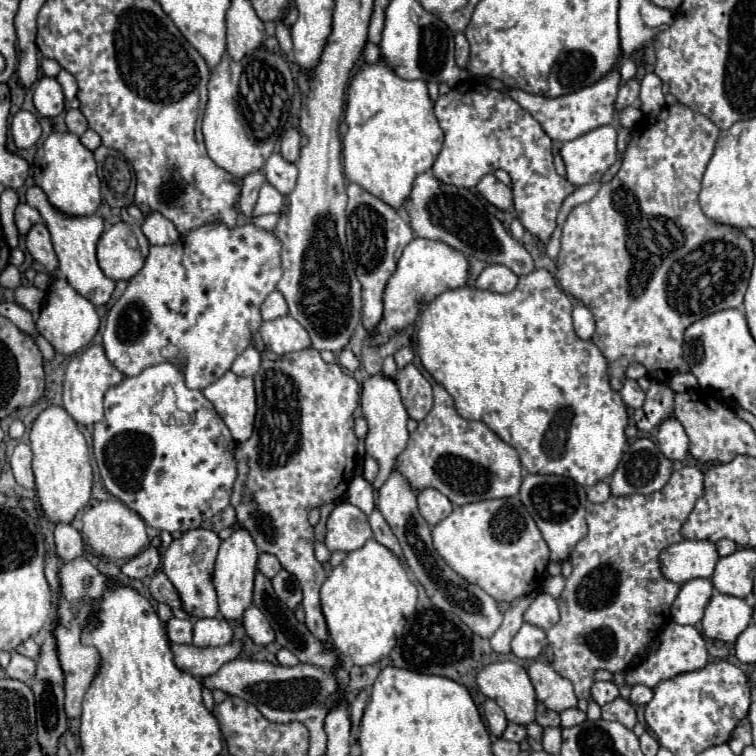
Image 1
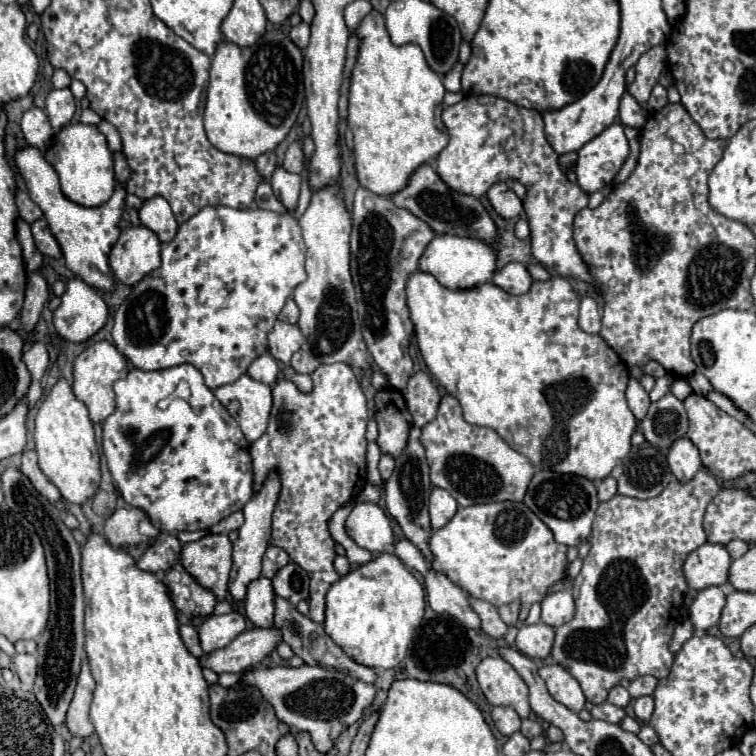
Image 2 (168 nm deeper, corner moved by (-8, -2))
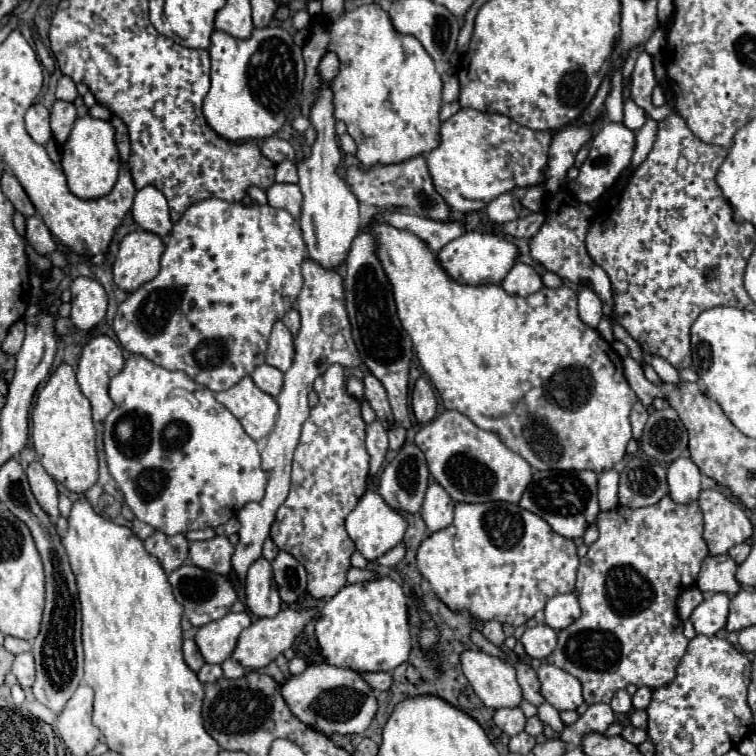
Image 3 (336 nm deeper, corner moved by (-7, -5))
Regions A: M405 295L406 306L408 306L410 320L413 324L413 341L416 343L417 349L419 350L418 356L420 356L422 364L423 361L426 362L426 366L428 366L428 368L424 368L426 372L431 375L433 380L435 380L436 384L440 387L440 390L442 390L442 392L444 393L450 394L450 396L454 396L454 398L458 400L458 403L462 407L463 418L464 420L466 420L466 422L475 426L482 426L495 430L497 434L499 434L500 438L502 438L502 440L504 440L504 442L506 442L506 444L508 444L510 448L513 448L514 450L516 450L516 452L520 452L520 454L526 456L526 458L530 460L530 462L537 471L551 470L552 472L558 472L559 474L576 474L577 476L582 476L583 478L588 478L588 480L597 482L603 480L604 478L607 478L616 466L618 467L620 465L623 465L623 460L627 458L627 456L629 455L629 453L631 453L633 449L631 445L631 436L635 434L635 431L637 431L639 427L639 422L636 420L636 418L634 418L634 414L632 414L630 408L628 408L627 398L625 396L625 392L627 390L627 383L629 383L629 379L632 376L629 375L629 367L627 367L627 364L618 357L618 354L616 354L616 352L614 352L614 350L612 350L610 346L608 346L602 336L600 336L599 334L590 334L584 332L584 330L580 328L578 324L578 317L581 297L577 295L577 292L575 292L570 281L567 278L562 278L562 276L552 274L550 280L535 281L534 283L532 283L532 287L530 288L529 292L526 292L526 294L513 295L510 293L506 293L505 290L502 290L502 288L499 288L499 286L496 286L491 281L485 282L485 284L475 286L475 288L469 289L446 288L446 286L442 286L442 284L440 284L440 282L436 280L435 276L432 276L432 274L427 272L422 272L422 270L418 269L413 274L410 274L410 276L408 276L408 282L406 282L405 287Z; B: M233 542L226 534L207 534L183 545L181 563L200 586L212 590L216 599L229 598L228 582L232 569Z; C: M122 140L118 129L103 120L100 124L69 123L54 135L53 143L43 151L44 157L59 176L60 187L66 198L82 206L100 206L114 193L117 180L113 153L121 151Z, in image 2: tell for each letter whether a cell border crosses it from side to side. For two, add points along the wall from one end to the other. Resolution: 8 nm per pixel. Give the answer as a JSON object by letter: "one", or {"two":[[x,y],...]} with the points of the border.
{"A":"one","B":"one","C":{"two":[[97,124],[98,129],[105,137],[107,147],[113,152]]}}

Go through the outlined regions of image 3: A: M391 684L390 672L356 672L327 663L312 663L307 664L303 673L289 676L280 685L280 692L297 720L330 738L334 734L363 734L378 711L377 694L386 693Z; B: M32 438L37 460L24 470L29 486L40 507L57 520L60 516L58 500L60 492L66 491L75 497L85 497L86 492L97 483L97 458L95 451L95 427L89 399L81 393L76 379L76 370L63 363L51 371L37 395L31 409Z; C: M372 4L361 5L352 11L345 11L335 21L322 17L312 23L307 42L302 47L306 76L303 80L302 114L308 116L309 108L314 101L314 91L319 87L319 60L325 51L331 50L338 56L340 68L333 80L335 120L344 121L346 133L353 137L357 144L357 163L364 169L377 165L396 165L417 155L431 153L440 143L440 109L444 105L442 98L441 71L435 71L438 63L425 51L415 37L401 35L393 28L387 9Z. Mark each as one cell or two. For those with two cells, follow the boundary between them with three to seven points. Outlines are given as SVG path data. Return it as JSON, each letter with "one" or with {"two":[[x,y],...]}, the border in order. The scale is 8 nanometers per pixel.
{"A":{"two":[[360,672],[360,676],[377,693]]},"B":{"two":[[38,459],[42,468],[61,489]]},"C":"one"}

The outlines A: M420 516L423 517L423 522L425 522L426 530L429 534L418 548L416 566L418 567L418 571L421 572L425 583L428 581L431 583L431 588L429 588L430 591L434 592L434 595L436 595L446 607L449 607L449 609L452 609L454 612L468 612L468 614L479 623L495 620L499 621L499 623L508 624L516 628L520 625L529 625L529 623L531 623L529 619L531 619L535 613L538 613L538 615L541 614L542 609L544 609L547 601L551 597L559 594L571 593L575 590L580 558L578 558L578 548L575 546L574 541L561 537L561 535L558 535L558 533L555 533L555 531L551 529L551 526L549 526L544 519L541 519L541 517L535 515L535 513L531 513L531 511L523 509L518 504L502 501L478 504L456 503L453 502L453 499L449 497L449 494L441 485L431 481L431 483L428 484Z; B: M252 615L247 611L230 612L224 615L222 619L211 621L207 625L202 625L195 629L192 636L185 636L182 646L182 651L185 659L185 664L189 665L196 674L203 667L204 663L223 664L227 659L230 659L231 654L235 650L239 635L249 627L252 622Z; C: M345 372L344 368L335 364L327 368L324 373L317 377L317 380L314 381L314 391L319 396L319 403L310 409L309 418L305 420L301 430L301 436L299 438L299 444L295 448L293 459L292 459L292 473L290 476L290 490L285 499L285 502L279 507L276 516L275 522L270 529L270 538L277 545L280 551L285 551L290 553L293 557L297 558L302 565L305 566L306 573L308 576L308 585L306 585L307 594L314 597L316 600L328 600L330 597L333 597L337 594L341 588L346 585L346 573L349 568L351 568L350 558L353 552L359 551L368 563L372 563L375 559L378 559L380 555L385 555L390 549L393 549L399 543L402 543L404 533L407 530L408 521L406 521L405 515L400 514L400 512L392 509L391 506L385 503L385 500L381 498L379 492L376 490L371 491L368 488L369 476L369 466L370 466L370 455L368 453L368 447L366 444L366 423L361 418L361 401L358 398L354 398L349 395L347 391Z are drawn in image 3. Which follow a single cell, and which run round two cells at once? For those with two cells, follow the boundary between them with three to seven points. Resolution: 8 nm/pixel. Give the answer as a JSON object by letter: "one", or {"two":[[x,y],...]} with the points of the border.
{"A":{"two":[[456,503],[453,507],[453,517],[450,523],[439,530],[429,533]]},"B":{"two":[[192,635],[194,643],[205,661]]},"C":{"two":[[367,487],[344,519],[344,527],[356,549]]}}

